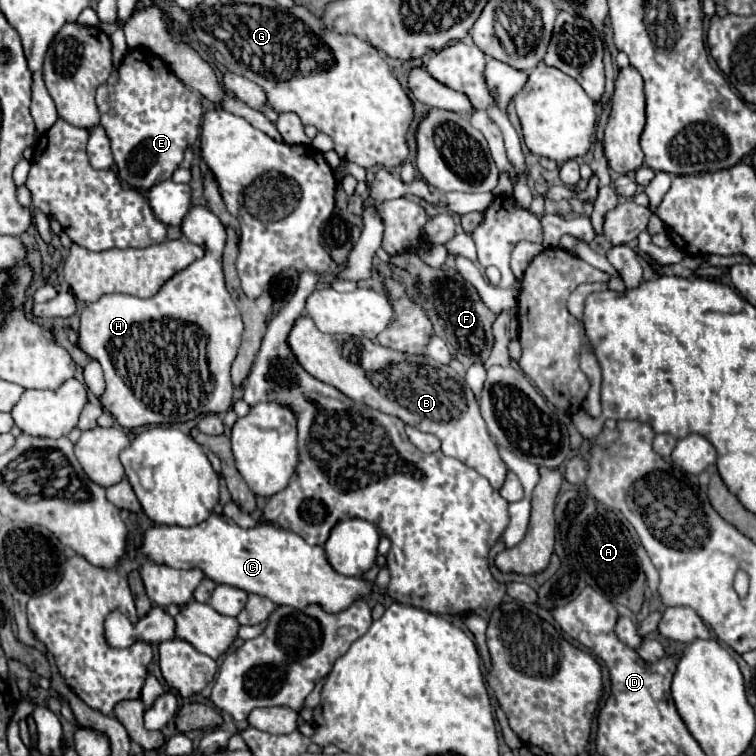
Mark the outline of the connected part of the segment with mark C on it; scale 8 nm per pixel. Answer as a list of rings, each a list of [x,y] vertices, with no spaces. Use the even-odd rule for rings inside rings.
[[[216,513],[194,527],[156,525],[148,529],[144,533],[142,553],[152,561],[174,569],[200,567],[204,575],[216,583],[268,597],[276,605],[308,607],[310,603],[316,603],[330,613],[344,611],[350,603],[354,603],[354,599],[364,599],[372,593],[374,585],[362,577],[346,577],[336,573],[326,561],[322,547],[308,545],[292,531],[270,523],[242,529],[226,515]]]

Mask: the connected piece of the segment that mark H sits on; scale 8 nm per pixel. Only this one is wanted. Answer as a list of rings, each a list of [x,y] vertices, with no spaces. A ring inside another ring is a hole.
[[[192,205],[186,219],[182,219],[182,235],[204,239],[206,253],[190,267],[174,273],[154,297],[102,295],[82,311],[76,345],[102,365],[106,391],[100,401],[126,429],[186,423],[208,413],[226,413],[232,407],[230,365],[238,353],[244,327],[240,311],[224,285],[222,251],[226,231],[206,205]]]

